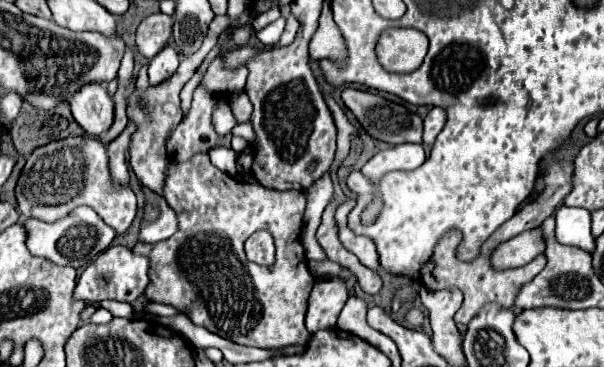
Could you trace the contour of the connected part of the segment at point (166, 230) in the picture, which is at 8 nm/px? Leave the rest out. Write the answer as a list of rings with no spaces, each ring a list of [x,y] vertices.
[[[141,186],[141,190],[145,194],[145,204],[157,204],[159,216],[155,220],[145,220],[145,218],[141,220],[137,240],[143,244],[155,244],[171,238],[177,232],[177,214],[167,206],[165,198],[157,196],[147,186]]]

